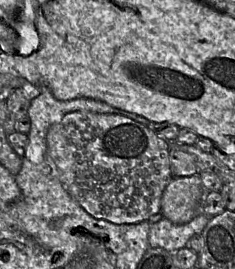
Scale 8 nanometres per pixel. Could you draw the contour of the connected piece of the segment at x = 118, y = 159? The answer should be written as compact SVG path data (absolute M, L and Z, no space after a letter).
M71 112L50 127L47 145L63 187L92 217L114 224L136 224L161 212L163 192L174 178L169 159L170 142L158 137L146 125L120 115Z

